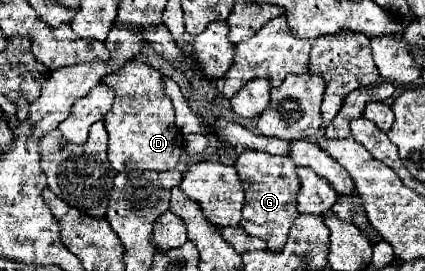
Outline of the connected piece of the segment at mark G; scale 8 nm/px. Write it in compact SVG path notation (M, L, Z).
M244 150L236 160L234 168L240 174L242 190L246 194L242 208L242 226L246 234L264 238L268 242L268 250L282 250L288 230L292 222L298 218L296 194L298 194L298 176L296 164L290 156L272 156L268 152Z

